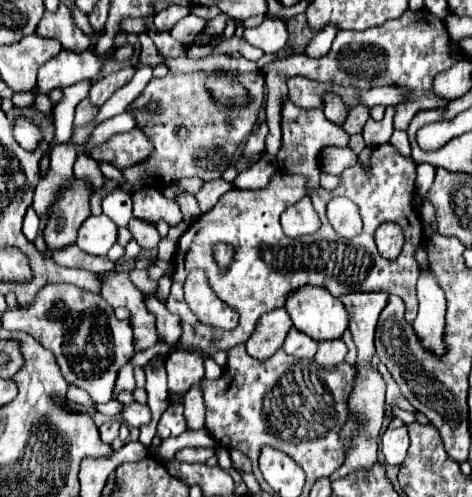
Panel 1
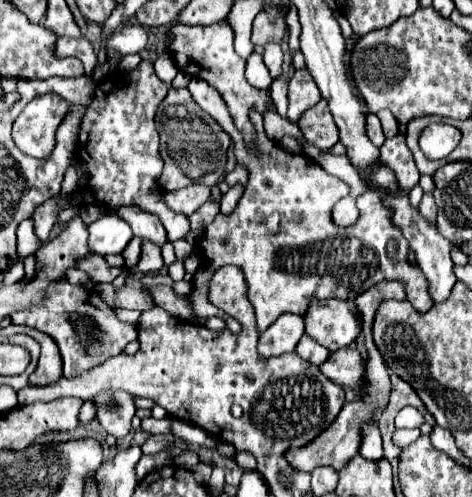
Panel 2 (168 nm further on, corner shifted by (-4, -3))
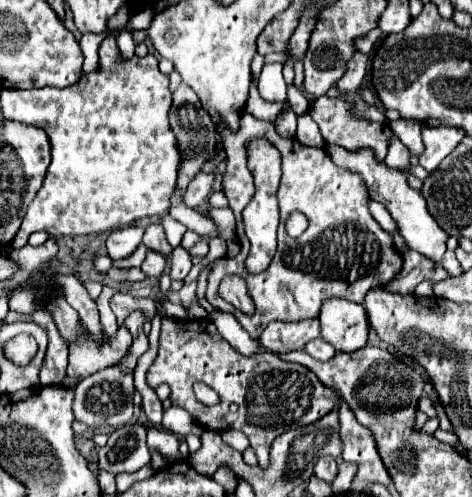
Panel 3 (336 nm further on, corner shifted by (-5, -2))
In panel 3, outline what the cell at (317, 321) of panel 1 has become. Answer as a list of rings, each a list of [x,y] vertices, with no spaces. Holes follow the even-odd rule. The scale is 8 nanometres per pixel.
[[[326,299],[322,303],[320,337],[340,353],[354,353],[366,345],[368,315],[360,303]]]

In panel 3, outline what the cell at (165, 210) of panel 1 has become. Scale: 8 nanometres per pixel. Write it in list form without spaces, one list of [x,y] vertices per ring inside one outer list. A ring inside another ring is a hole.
[[[152,223],[152,225],[148,225],[148,227],[146,227],[142,243],[144,243],[148,249],[158,251],[158,253],[162,253],[162,255],[166,255],[166,257],[168,257],[168,255],[170,255],[170,251],[172,251],[170,243],[166,241],[164,229],[162,229],[158,223]]]

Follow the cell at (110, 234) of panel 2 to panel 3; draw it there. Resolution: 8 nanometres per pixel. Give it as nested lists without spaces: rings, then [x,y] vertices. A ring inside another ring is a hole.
[[[126,227],[126,229],[116,229],[106,237],[106,249],[108,255],[116,259],[128,257],[140,243],[142,243],[142,233],[144,227]]]

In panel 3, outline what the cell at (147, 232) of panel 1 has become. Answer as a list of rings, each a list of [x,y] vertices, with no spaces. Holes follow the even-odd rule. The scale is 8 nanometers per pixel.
[[[148,251],[142,267],[140,267],[148,277],[160,277],[166,269],[166,257],[158,255],[156,251]]]

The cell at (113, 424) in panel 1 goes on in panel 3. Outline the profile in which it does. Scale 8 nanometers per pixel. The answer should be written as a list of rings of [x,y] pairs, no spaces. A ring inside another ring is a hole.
[[[132,313],[126,321],[126,327],[132,331],[132,347],[128,349],[128,353],[112,367],[100,369],[96,373],[92,373],[90,377],[80,381],[80,387],[76,387],[76,399],[74,399],[74,417],[82,423],[86,423],[88,427],[110,427],[110,429],[118,429],[122,425],[126,425],[132,415],[134,415],[134,367],[140,359],[142,353],[148,351],[148,337],[142,331],[142,323],[144,317],[142,313]]]

